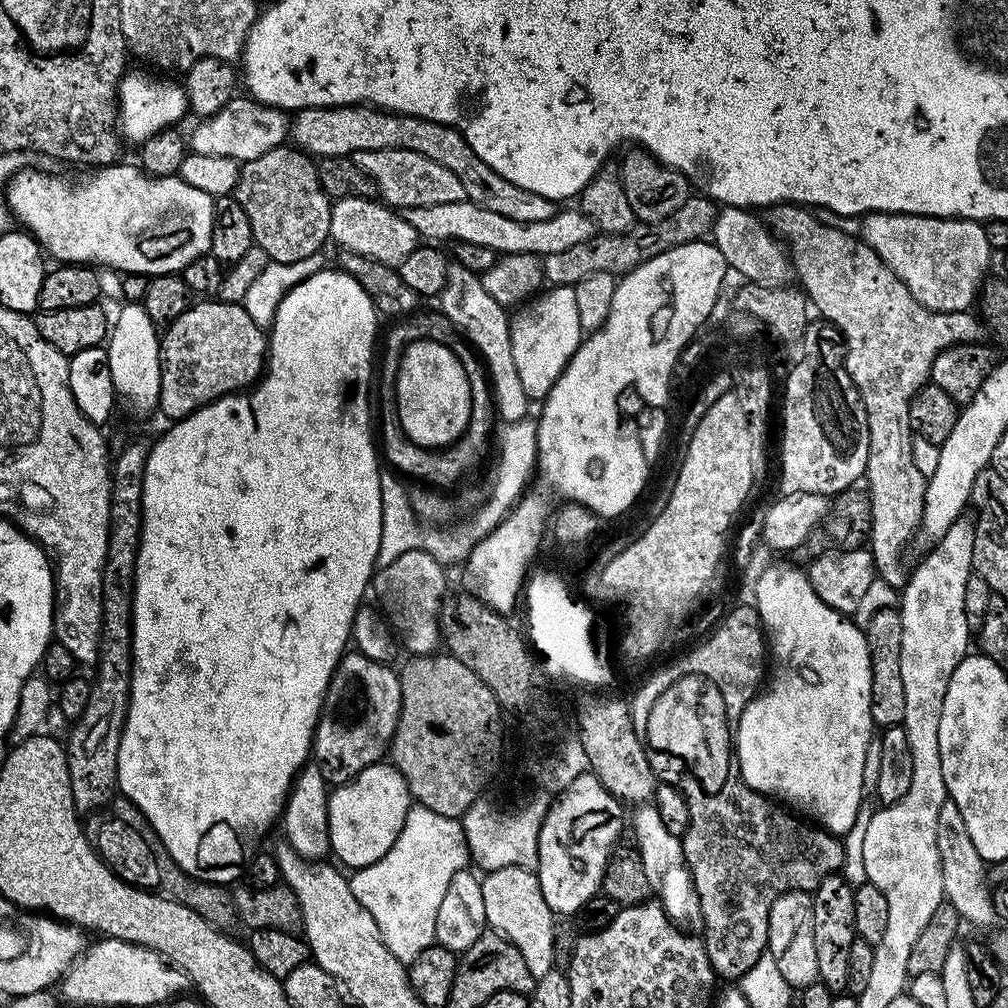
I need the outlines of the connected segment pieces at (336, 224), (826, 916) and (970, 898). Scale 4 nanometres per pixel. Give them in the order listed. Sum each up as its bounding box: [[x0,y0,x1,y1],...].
[[328,197,422,269],[812,875,858,994],[938,799,998,928]]

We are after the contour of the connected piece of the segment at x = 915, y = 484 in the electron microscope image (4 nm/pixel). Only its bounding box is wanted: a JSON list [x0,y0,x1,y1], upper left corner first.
[766,204,986,590]

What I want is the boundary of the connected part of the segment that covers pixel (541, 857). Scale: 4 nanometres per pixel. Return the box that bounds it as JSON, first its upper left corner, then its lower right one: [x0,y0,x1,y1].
[534,771,622,918]

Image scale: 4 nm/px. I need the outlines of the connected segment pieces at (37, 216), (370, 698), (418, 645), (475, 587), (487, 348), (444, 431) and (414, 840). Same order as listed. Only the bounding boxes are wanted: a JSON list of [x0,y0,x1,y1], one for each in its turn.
[[6,163,214,278],[312,650,402,785],[370,548,448,656],[463,494,550,613],[438,262,530,421],[396,339,472,450],[351,806,469,966]]

